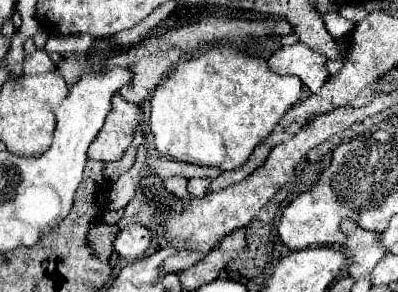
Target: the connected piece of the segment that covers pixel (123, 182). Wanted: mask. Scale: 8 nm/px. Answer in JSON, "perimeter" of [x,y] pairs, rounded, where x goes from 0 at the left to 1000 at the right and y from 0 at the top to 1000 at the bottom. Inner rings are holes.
{"perimeter":[[[357,486],[347,500],[347,541],[337,568],[317,596],[307,596],[291,623],[281,623],[281,644],[271,658],[271,719],[302,719],[332,685],[342,637],[357,616],[357,589],[367,582],[367,541],[372,541],[372,500],[367,486]]]}

